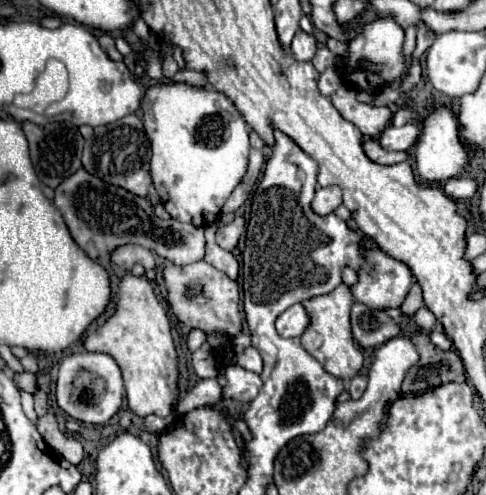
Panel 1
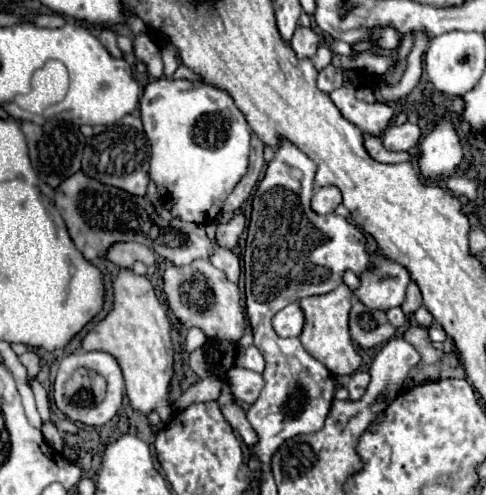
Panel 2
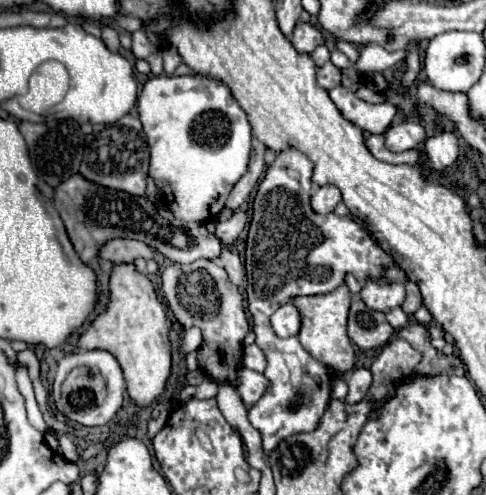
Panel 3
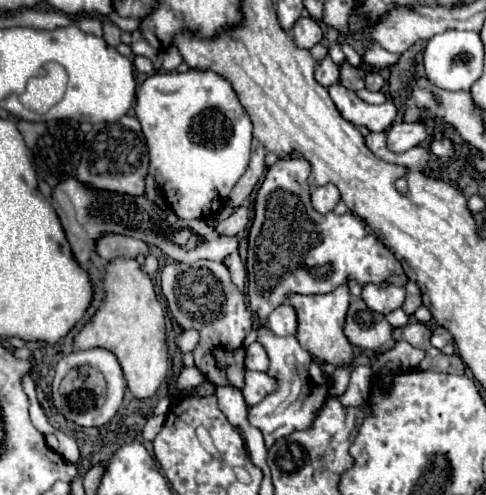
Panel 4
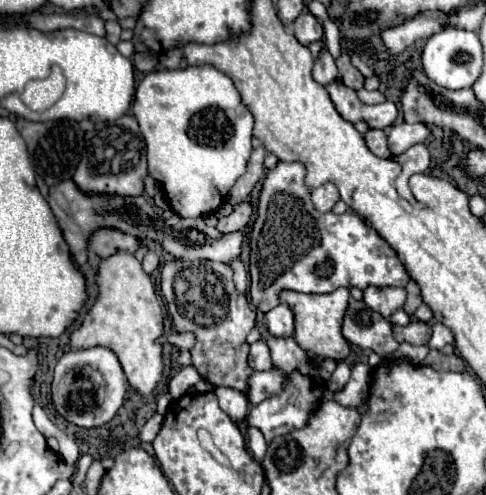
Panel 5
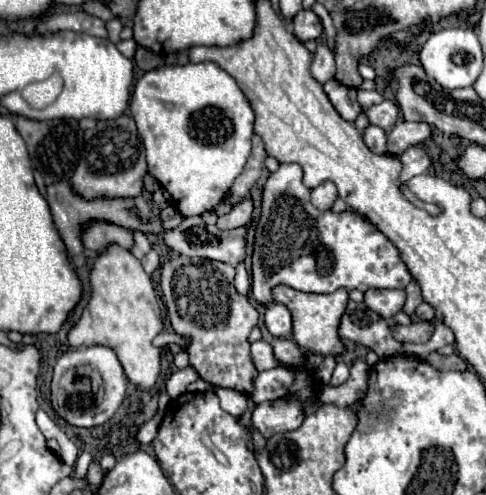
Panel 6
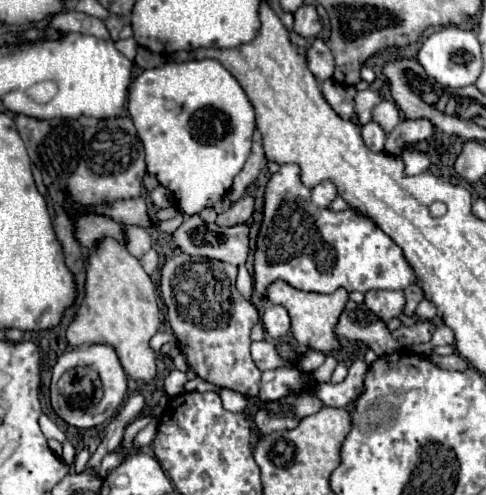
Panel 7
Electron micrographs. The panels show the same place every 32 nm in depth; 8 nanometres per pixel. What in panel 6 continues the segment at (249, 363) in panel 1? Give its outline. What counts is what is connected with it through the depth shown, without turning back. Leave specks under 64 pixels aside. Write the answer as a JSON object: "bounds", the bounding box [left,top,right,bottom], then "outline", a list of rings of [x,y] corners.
{"bounds":[252,340,278,370],"outline":[[[258,340],[252,344],[252,362],[254,362],[256,370],[270,370],[270,368],[278,366],[278,362],[274,360],[274,354],[272,354],[272,346],[264,340]]]}

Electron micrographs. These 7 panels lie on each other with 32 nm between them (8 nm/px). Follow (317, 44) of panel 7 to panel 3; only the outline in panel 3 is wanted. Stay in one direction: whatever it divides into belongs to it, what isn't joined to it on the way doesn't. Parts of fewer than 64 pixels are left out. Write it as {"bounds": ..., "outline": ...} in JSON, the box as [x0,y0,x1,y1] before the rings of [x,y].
{"bounds":[318,62,342,90],"outline":[[[326,62],[322,68],[318,68],[318,86],[324,90],[332,90],[342,84],[342,72],[332,64]]]}

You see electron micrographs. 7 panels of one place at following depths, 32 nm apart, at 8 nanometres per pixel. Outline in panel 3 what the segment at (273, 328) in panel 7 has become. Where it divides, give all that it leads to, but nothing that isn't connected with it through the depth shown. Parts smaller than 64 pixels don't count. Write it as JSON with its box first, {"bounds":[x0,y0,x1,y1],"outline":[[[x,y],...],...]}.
{"bounds":[270,304,302,338],"outline":[[[284,304],[282,308],[278,308],[278,310],[272,314],[270,322],[272,322],[274,332],[276,332],[278,336],[282,336],[282,338],[296,336],[296,334],[300,332],[300,324],[302,324],[300,312],[298,312],[298,308],[296,308],[294,304]]]}

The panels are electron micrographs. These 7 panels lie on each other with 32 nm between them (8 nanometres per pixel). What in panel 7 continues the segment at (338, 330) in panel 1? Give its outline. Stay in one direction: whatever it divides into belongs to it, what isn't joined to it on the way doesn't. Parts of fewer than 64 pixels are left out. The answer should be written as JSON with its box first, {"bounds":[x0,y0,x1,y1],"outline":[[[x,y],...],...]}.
{"bounds":[268,282,348,354],"outline":[[[274,282],[268,288],[268,300],[272,304],[282,304],[288,310],[288,314],[292,318],[292,334],[300,346],[306,346],[310,350],[318,350],[324,354],[330,354],[340,348],[334,328],[336,328],[336,320],[340,318],[344,306],[348,302],[348,292],[344,288],[338,288],[332,294],[314,294],[314,292],[296,290],[296,288],[288,286],[286,282]]]}

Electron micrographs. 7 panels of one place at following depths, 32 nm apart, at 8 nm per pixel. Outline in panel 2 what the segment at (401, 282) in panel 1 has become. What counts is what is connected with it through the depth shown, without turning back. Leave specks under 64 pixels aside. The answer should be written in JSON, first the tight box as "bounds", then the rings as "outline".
{"bounds":[354,252,410,310],"outline":[[[378,252],[372,256],[368,270],[360,276],[360,286],[354,290],[358,300],[372,310],[388,310],[400,306],[410,284],[408,270]]]}

